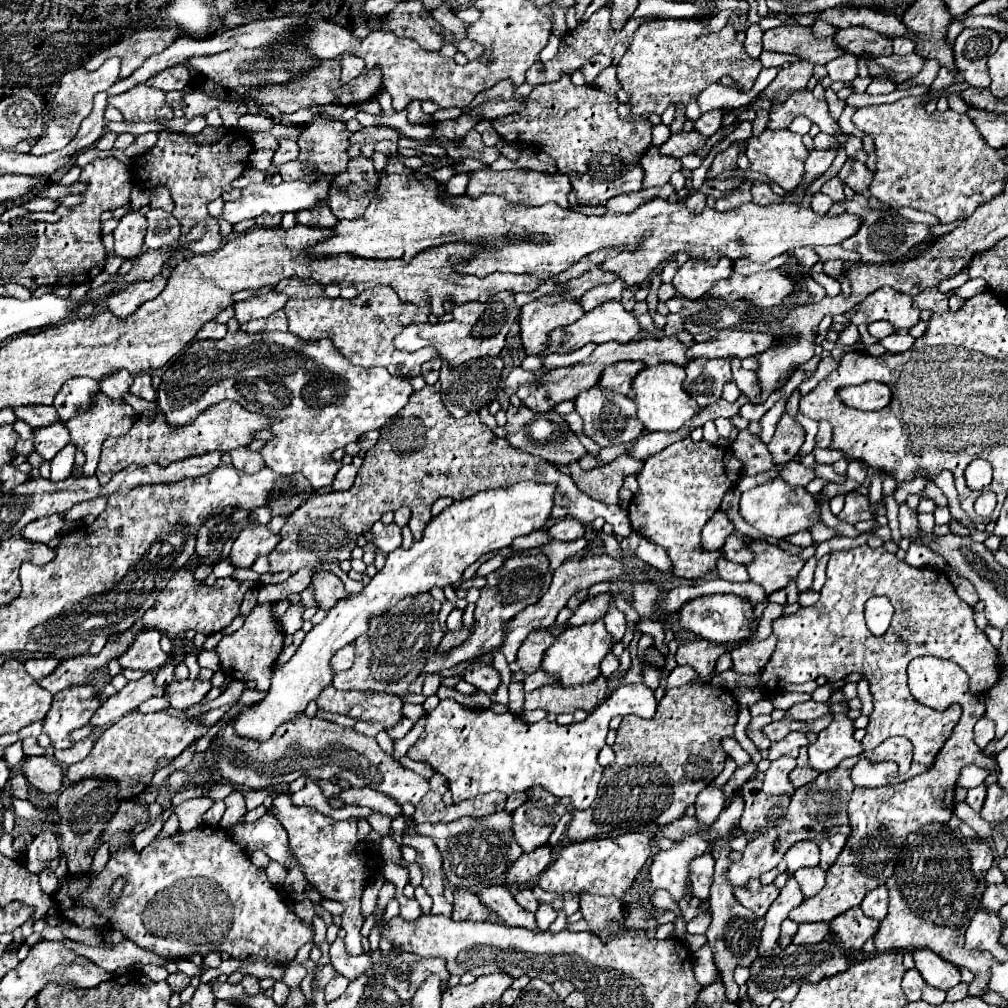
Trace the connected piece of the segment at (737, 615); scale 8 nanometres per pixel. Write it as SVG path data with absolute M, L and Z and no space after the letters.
M710 594L710 596L698 596L694 600L688 600L684 608L678 610L678 622L684 630L694 632L696 636L716 642L716 644L726 644L726 642L740 642L750 634L750 622L754 618L752 604L744 598L738 598L734 594Z

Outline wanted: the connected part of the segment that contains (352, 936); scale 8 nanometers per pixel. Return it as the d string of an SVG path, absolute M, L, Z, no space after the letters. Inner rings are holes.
M290 796L274 798L272 812L276 814L278 822L286 828L288 840L290 840L290 850L304 866L306 880L316 890L320 890L324 898L338 900L344 904L344 908L346 908L342 914L342 928L346 930L344 944L346 944L348 954L358 956L364 952L362 944L360 944L360 926L364 920L360 916L360 896L362 896L362 890L374 878L372 868L376 868L376 866L372 866L372 860L376 860L376 858L370 848L368 848L368 854L364 854L366 844L360 842L356 836L356 818L332 820L312 808L296 808L296 806L286 808L286 798L290 798Z

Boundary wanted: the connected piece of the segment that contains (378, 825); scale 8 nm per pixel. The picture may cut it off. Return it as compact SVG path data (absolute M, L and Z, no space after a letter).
M372 812L372 814L368 816L368 822L370 822L370 826L372 826L380 836L386 836L386 834L390 832L390 818L384 816L384 814L380 814L380 812Z

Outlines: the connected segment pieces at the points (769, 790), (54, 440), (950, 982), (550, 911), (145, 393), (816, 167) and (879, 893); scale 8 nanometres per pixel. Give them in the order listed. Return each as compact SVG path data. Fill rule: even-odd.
M776 758L772 760L770 768L766 770L764 778L764 792L766 794L792 794L794 786L788 780L788 774L794 770L796 758Z
M54 422L51 426L34 430L32 442L34 442L34 450L44 460L52 460L70 442L70 434L64 422Z
M916 950L914 952L914 962L926 984L940 988L940 990L950 990L956 984L960 984L960 968L944 962L944 958L936 956L930 950Z
M540 904L540 912L536 912L536 924L540 930L546 930L556 920L556 910L548 904Z
M148 372L138 374L138 376L134 378L134 384L130 386L130 392L132 392L134 396L138 396L138 398L144 398L144 400L150 400L150 402L156 402L156 392L154 392L150 380L152 380L152 376L150 376Z
M828 148L828 150L812 150L808 160L806 160L806 174L804 174L804 180L800 186L808 186L810 182L816 180L816 176L822 176L830 164L834 160L834 150Z
M880 886L880 888L872 890L872 892L868 892L866 898L862 900L860 908L862 908L862 912L866 916L882 920L886 916L886 912L888 912L888 890L886 890L886 886Z

